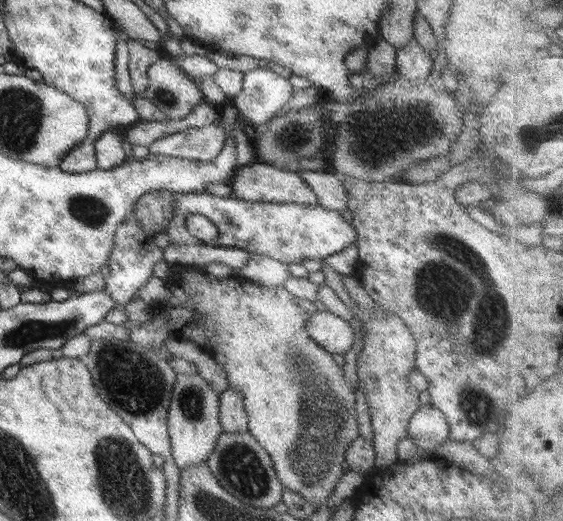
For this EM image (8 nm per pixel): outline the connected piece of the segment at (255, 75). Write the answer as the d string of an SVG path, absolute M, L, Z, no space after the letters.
M256 68L243 76L242 91L234 97L240 116L260 129L294 98L288 78L266 68Z

